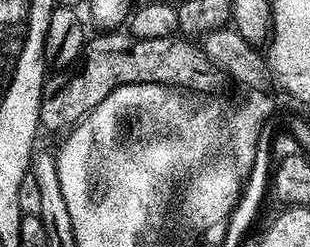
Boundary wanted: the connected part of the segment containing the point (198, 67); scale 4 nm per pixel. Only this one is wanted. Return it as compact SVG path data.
M96 33L87 40L84 45L84 52L80 58L68 68L66 73L56 73L45 78L44 92L42 93L42 105L40 106L40 126L46 132L60 131L71 128L80 122L84 116L90 114L96 106L114 89L122 85L154 85L164 86L171 89L185 87L188 91L203 93L207 88L220 88L224 84L224 78L217 71L217 66L204 51L203 46L197 45L187 37L179 34L167 35L166 37L150 37L149 39L134 39L127 33Z

